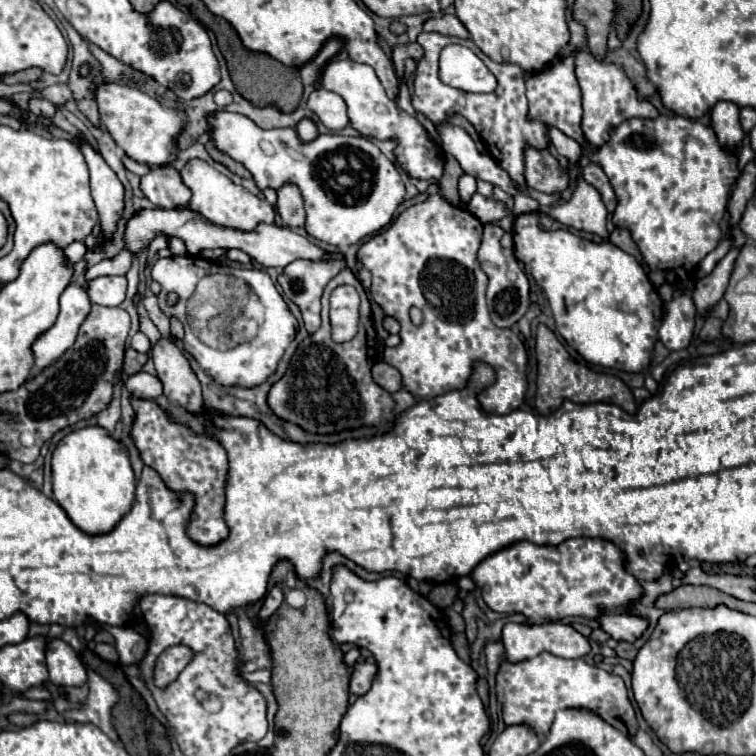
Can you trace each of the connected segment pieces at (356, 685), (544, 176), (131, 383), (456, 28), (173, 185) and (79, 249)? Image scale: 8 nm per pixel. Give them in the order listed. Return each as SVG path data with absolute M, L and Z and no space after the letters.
M366 661L356 663L350 673L350 693L364 695L370 689L376 671L378 671L378 667L374 663L366 663Z
M528 149L526 151L526 185L544 191L556 193L568 187L568 175L560 169L558 161L548 153L548 149Z
M144 371L128 377L126 387L138 399L152 399L152 397L162 395L162 383L158 381L158 377L150 375L150 373L144 373Z
M442 15L442 17L432 17L424 23L424 31L432 31L432 33L442 33L442 35L454 35L460 39L468 39L468 31L466 27L460 23L460 19L456 15Z
M172 165L154 167L140 179L140 189L152 205L170 209L170 207L184 207L190 201L190 189L182 185L178 171Z
M74 241L74 243L70 243L70 245L64 249L64 257L66 257L68 265L78 263L78 261L84 257L84 253L86 253L86 247L84 247L84 243L80 243L80 241Z

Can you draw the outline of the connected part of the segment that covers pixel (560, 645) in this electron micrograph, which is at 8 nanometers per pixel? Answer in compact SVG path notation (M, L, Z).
M506 623L502 629L502 643L504 643L504 655L510 663L520 663L526 659L532 659L540 655L542 651L548 651L558 657L578 659L584 657L590 651L590 643L584 635L580 635L574 627L564 623L544 623L544 625L524 625L524 623Z

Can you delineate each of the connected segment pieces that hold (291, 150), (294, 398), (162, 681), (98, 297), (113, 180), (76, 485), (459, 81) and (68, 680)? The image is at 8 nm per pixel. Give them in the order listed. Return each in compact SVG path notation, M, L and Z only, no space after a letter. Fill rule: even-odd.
M226 111L214 113L214 117L210 117L210 125L212 125L210 137L216 143L216 147L228 153L232 159L240 161L250 171L252 181L260 191L264 191L266 187L278 191L288 183L298 185L308 217L306 231L310 237L324 241L328 245L346 249L358 243L360 239L378 233L392 221L396 209L404 201L404 183L400 179L398 167L366 137L318 135L310 143L302 143L294 129L260 129L248 117Z
M344 269L324 289L320 341L314 341L314 337L310 335L296 349L296 355L290 361L290 369L270 389L270 395L268 395L270 409L278 417L282 417L286 421L294 421L300 427L304 427L308 431L318 431L318 433L354 429L354 427L364 427L364 425L378 425L382 429L388 429L394 423L394 417L392 417L394 401L392 401L390 393L384 391L380 385L376 385L372 379L370 367L374 365L376 357L368 355L368 339L366 339L368 331L374 331L372 321L370 321L368 297L366 297L360 281L354 277L354 273L350 269ZM340 285L356 287L356 291L362 299L362 319L358 325L358 333L352 341L334 345L334 341L330 341L328 297L334 291L334 287L340 287Z
M183 645L172 646L170 651L164 651L156 663L156 675L154 675L156 685L166 687L170 681L174 681L178 673L190 663L192 657L194 657L194 651Z
M96 277L88 283L88 295L96 305L116 307L126 297L126 277Z
M90 143L82 145L86 163L90 167L90 185L92 185L92 197L98 209L98 221L100 221L100 235L98 235L98 249L104 247L104 243L112 241L118 221L122 219L124 211L124 187L116 173L106 165L100 153L96 153Z
M88 425L68 433L52 453L54 499L66 509L68 517L84 533L108 533L130 511L134 503L136 477L130 455L110 431Z
M448 45L440 53L440 79L446 85L470 93L492 93L494 75L488 67L462 45Z
M50 639L44 653L50 683L58 687L80 687L86 683L86 669L68 643L64 643L62 639Z

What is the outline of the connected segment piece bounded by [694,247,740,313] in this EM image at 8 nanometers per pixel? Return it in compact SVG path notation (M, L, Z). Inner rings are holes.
M740 247L730 249L726 253L726 257L718 261L718 265L714 267L712 273L698 279L698 283L694 287L694 303L698 305L698 313L704 313L706 305L714 305L714 301L722 299L738 253L740 253Z

